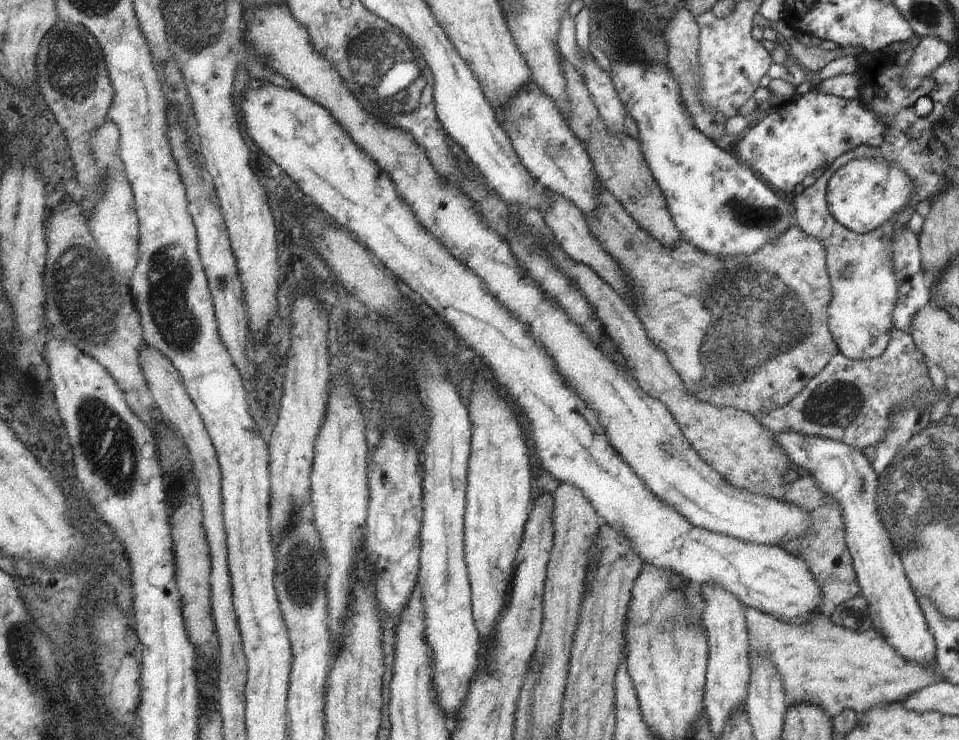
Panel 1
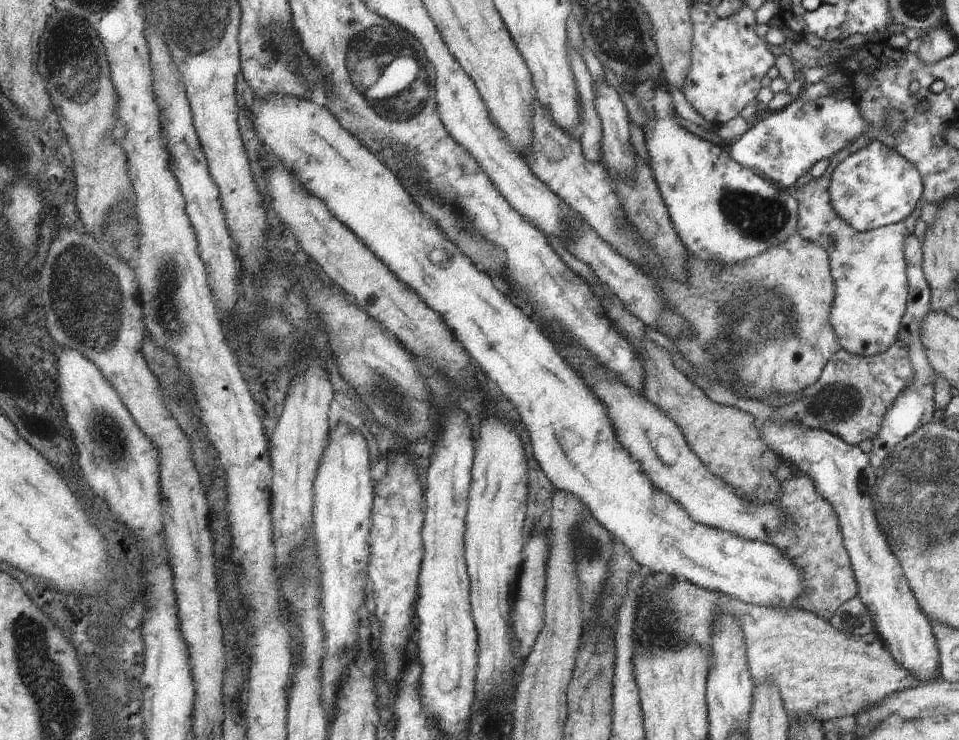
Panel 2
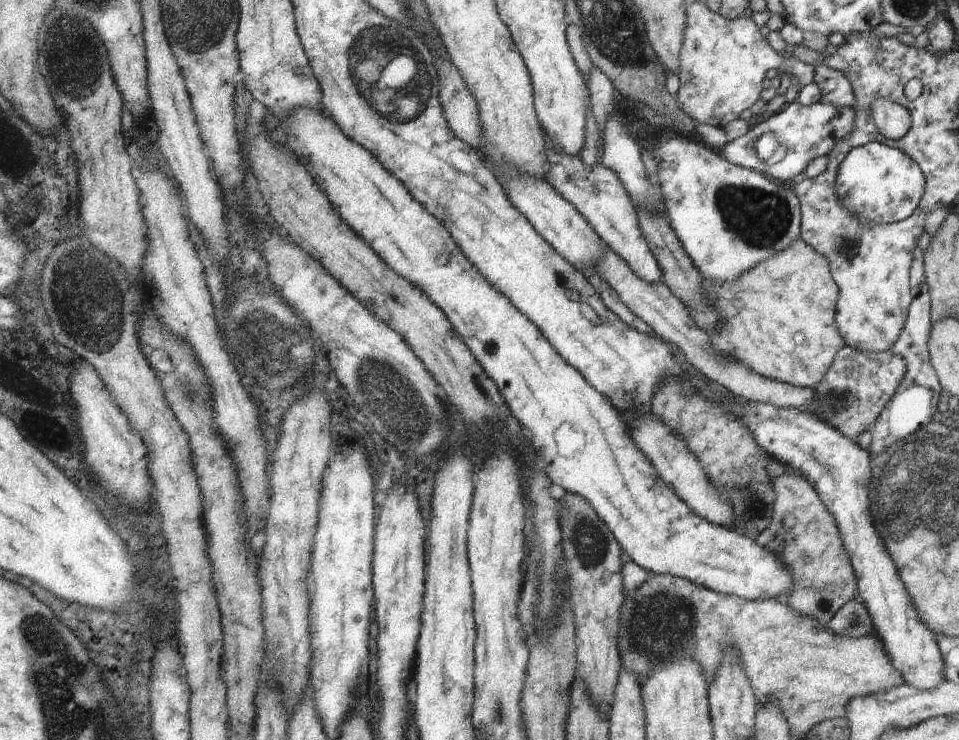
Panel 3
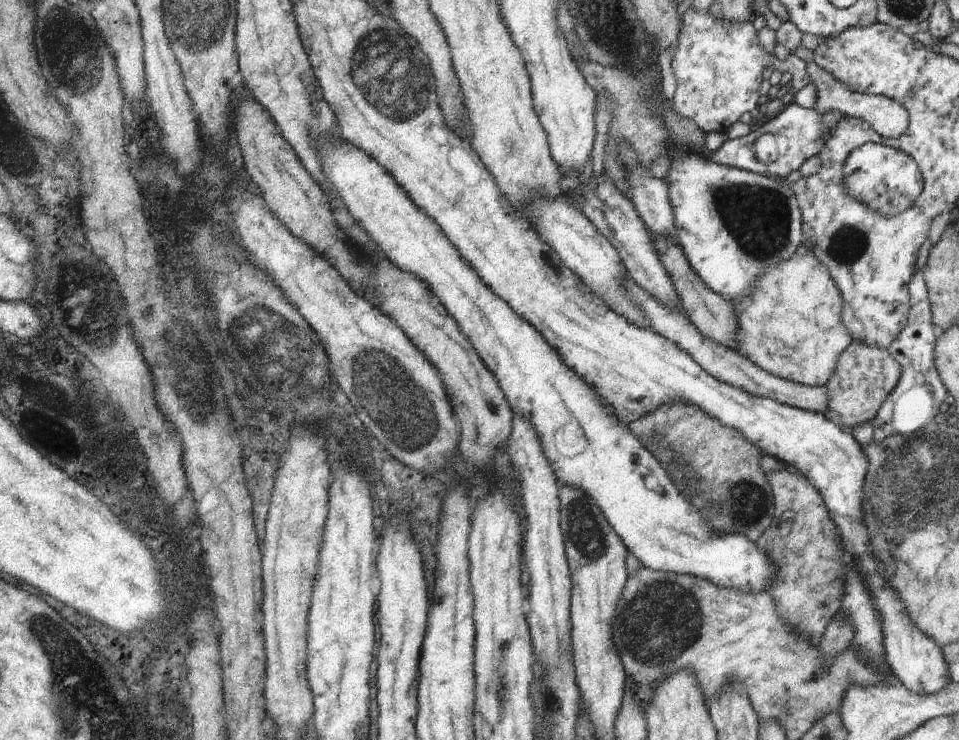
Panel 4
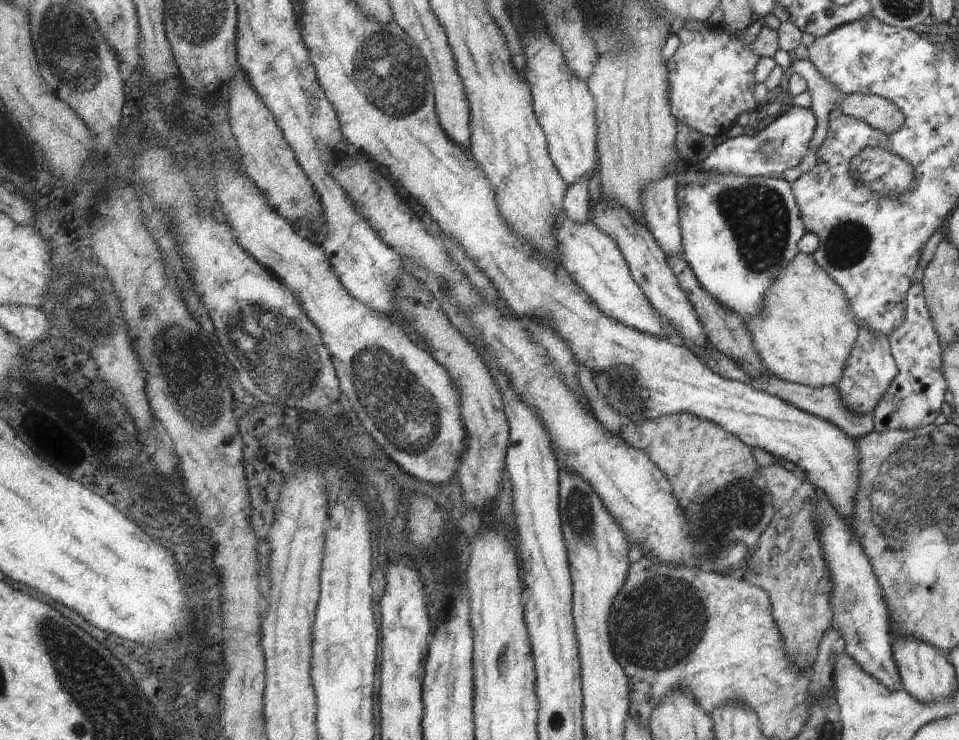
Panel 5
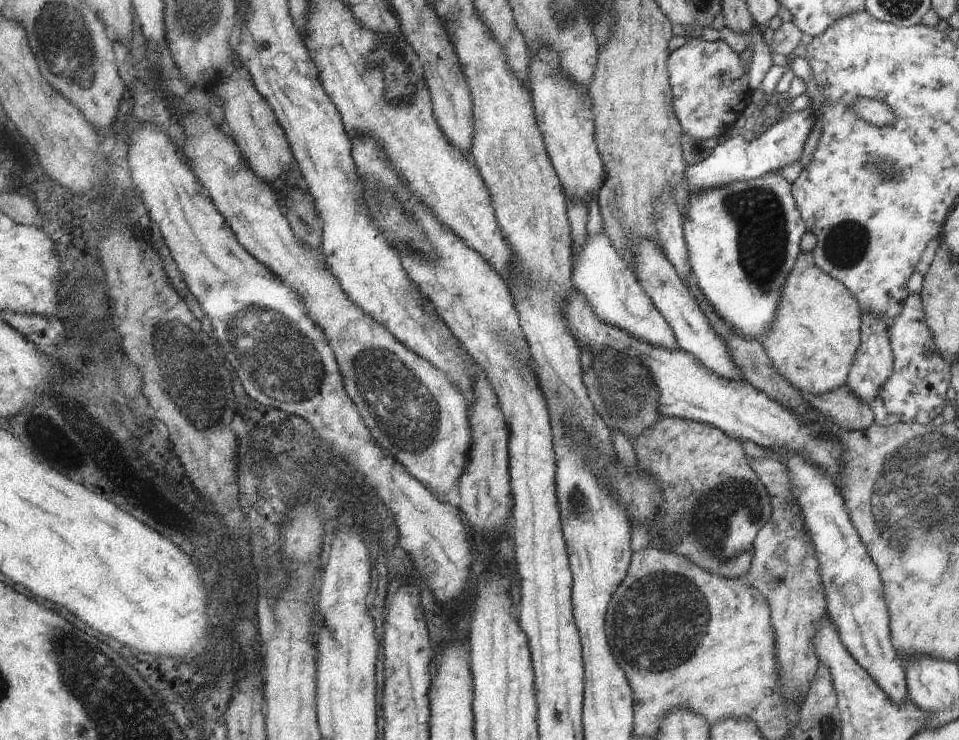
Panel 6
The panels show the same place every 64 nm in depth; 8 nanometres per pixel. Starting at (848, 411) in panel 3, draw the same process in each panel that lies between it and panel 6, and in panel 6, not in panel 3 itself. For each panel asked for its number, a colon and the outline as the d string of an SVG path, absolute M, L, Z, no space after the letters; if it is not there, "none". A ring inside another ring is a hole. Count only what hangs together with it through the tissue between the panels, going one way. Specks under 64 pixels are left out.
4: M853 340L853 344L849 344L845 352L841 352L837 368L825 386L829 392L829 410L839 416L843 430L857 426L865 420L873 420L879 404L883 402L887 392L895 386L899 372L901 372L899 364L893 362L887 348L883 346Z
5: M865 324L859 326L857 338L853 342L853 352L845 360L845 370L841 374L841 380L837 382L843 404L853 412L871 412L875 402L885 392L887 384L893 380L895 372L897 372L897 366L895 366L895 362L891 358L889 336L885 336L881 332L877 332L877 334L869 332Z
6: M861 310L861 344L855 352L851 370L847 374L847 388L865 404L871 402L879 388L889 380L891 372L893 372L893 352L887 340L887 320L881 320L879 316L875 316L873 312Z

